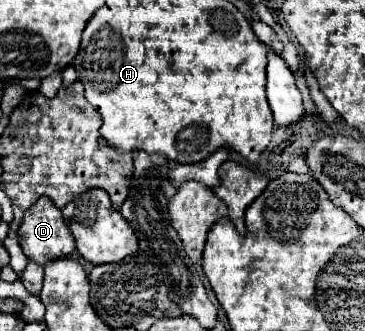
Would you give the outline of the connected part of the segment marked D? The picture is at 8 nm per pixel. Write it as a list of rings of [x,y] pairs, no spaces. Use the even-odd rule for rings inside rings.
[[[39,198],[23,216],[21,228],[19,228],[19,244],[23,248],[23,254],[35,262],[35,264],[47,264],[47,260],[55,260],[59,256],[69,256],[75,250],[75,240],[61,216],[61,210],[55,208],[55,204],[47,198]]]

